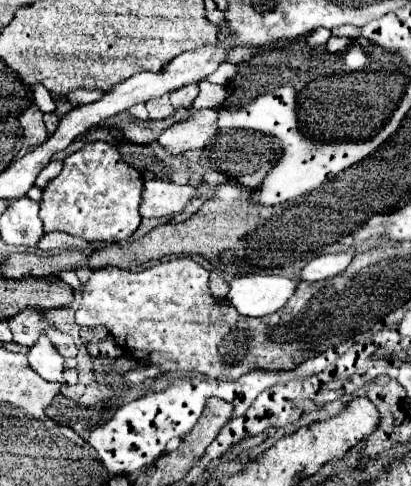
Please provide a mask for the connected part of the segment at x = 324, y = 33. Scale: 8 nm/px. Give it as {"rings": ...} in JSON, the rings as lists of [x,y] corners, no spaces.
{"rings":[[[316,28],[316,30],[310,34],[308,44],[310,44],[310,46],[320,46],[320,44],[326,44],[330,36],[332,36],[332,30],[328,30],[328,28]]]}

